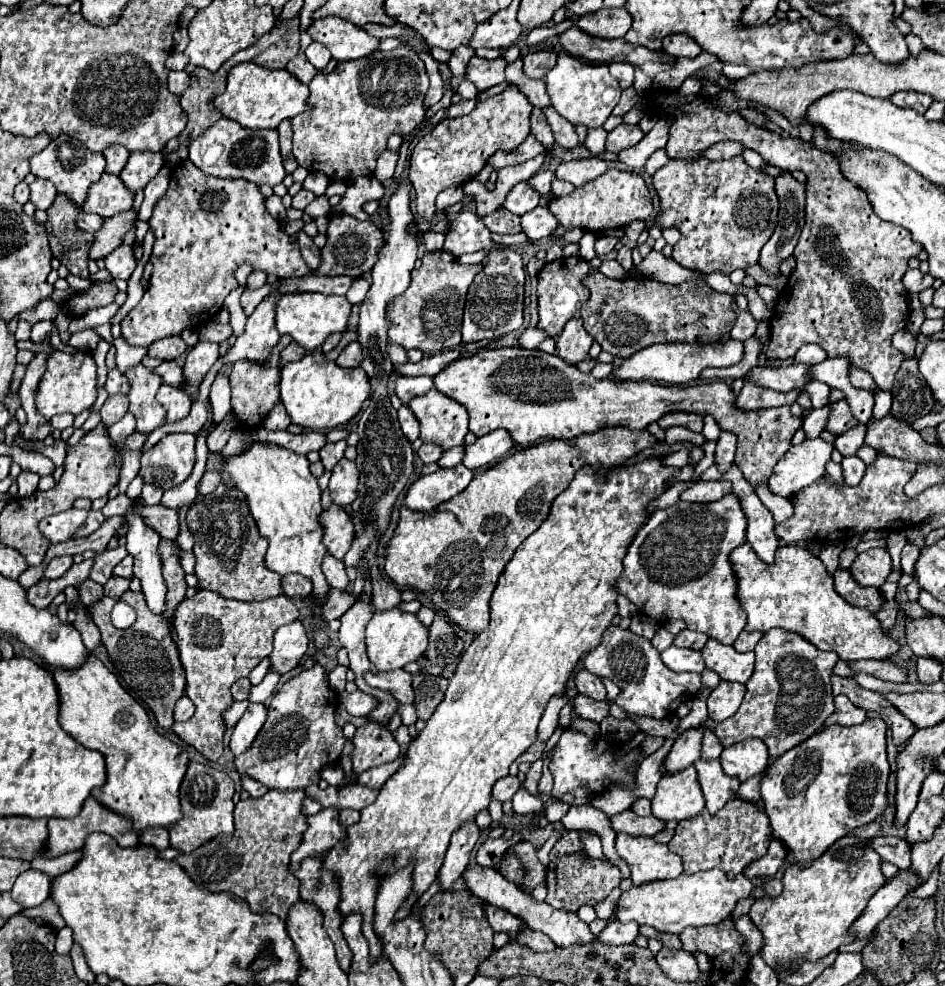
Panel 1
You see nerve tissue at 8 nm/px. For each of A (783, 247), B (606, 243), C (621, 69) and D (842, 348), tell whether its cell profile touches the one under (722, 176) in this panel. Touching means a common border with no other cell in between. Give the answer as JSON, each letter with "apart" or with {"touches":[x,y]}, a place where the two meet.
{"A":{"touches":[776,222]},"B":"apart","C":"apart","D":{"touches":[685,159]}}

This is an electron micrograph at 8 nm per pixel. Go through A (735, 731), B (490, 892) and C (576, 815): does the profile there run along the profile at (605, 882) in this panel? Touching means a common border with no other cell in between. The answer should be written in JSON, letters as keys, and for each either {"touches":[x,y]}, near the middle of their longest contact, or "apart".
{"A":"apart","B":{"touches":[559,908]},"C":{"touches":[617,866]}}

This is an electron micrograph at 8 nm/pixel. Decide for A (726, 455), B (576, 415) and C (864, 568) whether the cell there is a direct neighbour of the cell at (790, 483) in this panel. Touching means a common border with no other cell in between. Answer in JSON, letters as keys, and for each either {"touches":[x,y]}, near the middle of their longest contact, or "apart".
{"A":"apart","B":{"touches":[776,464]},"C":"apart"}

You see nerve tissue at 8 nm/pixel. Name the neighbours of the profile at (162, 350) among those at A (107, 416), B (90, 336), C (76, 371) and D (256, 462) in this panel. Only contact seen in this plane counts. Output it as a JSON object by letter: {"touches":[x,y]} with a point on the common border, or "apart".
{"A":"apart","B":"apart","C":"apart","D":"apart"}

